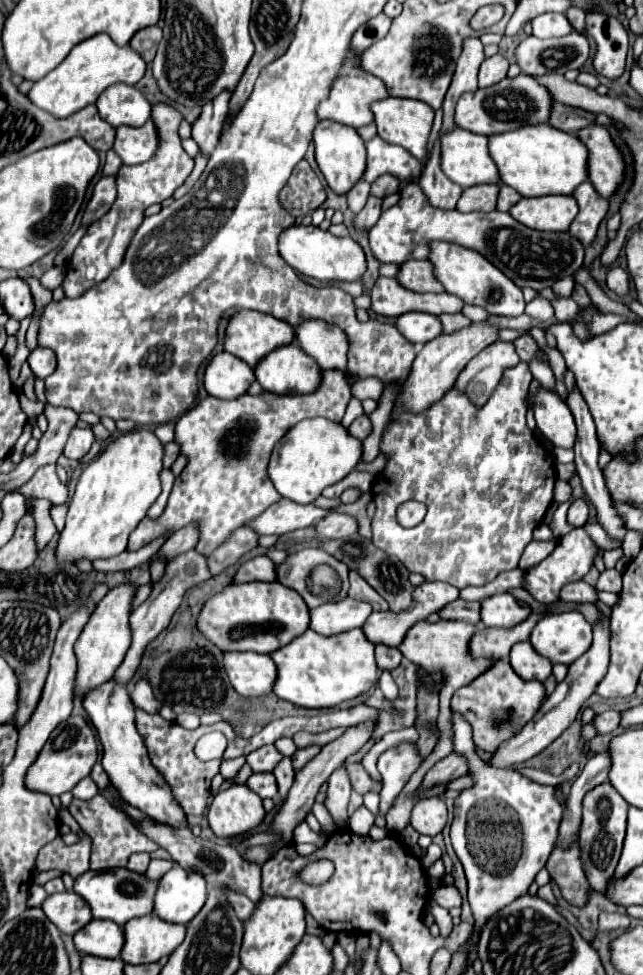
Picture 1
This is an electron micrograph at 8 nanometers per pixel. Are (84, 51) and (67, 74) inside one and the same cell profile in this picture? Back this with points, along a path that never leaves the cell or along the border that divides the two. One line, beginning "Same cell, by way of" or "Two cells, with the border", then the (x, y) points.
Same cell, by way of (75, 62)

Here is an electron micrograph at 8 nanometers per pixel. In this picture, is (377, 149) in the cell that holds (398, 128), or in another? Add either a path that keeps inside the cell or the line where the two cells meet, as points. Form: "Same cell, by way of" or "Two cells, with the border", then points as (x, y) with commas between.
Two cells, with the border (378, 135), (389, 144), (402, 146), (417, 160), (422, 161)

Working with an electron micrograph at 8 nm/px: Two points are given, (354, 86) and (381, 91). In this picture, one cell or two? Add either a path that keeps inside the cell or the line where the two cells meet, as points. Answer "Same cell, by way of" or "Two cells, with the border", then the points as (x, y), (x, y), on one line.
Same cell, by way of (368, 88)

